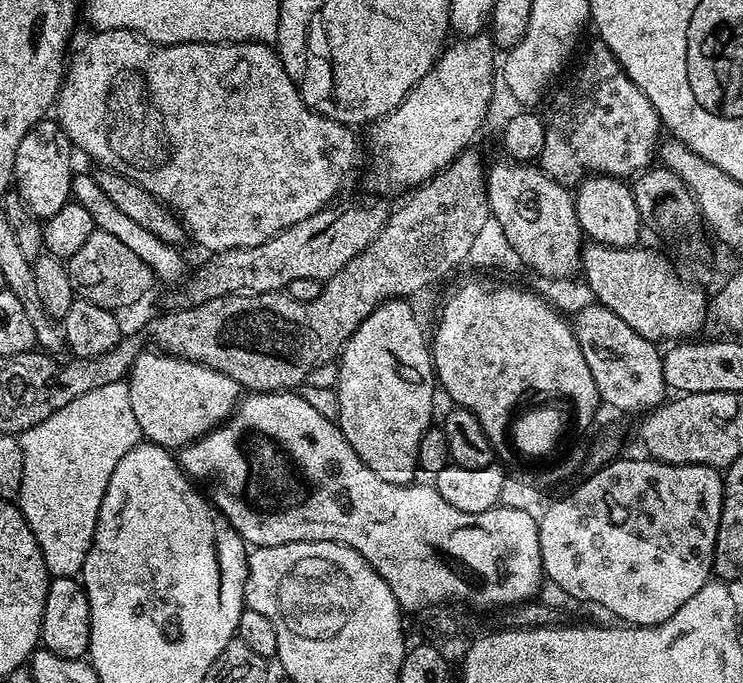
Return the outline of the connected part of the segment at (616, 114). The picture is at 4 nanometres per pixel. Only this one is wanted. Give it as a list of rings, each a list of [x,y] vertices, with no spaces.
[[[599,38],[593,39],[593,44],[581,54],[576,69],[570,72],[559,81],[560,89],[553,94],[552,101],[548,104],[548,113],[544,112],[542,116],[545,146],[538,159],[539,167],[553,180],[565,186],[579,185],[589,174],[617,178],[639,176],[653,163],[658,152],[658,141],[662,136],[660,115],[654,110],[650,98],[646,98],[646,94],[642,94],[642,90],[634,86],[626,70],[622,70],[618,58],[614,58],[612,51]]]

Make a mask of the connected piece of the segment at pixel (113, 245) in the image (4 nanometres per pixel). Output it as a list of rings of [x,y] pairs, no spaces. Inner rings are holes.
[[[96,231],[86,238],[86,243],[78,249],[66,262],[68,274],[75,295],[86,302],[94,302],[94,306],[121,310],[136,304],[154,285],[154,277],[150,266],[130,250],[123,242],[111,234]]]

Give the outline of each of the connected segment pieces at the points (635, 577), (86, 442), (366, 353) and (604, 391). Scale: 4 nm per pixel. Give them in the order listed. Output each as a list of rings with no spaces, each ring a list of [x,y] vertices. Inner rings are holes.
[[[617,458],[612,463],[606,465],[604,468],[597,468],[591,473],[592,477],[589,480],[584,480],[576,489],[573,490],[572,496],[564,496],[561,500],[556,500],[544,513],[539,513],[538,523],[540,525],[540,549],[542,550],[542,562],[544,563],[545,577],[554,582],[558,582],[558,586],[562,586],[562,590],[566,590],[566,594],[574,594],[577,602],[584,600],[588,604],[601,604],[608,612],[613,612],[617,616],[617,621],[623,622],[628,626],[655,626],[666,622],[666,618],[670,618],[682,606],[686,606],[686,601],[689,598],[694,598],[694,594],[698,594],[698,590],[702,590],[702,586],[707,584],[710,577],[713,575],[712,571],[712,555],[714,554],[714,538],[718,534],[718,518],[722,514],[722,490],[724,489],[724,481],[721,473],[715,468],[707,468],[701,464],[664,464],[661,460],[654,460],[651,458],[643,458],[644,460],[624,460],[625,458]]]
[[[124,380],[110,382],[108,386],[98,386],[98,390],[90,390],[86,394],[74,398],[74,402],[66,402],[66,406],[62,406],[62,410],[54,410],[54,414],[50,414],[50,418],[46,418],[42,422],[38,422],[38,426],[19,433],[18,439],[20,441],[20,449],[22,450],[22,486],[20,487],[20,495],[18,497],[20,512],[26,518],[34,538],[38,538],[38,546],[44,555],[49,577],[79,577],[83,573],[86,554],[92,545],[94,526],[98,522],[98,510],[102,506],[102,498],[106,494],[106,486],[110,486],[110,474],[114,474],[114,466],[118,466],[118,462],[122,462],[122,458],[126,458],[126,454],[130,454],[130,450],[136,444],[141,443],[142,440],[138,418],[134,418],[134,410],[130,407],[130,390],[127,383]]]
[[[404,298],[387,300],[385,304],[380,304],[370,313],[366,322],[362,322],[362,326],[358,326],[358,330],[354,330],[352,337],[344,343],[344,351],[338,357],[339,372],[335,386],[338,394],[338,406],[340,407],[338,423],[346,442],[350,442],[350,446],[354,446],[354,454],[358,454],[358,458],[362,458],[362,462],[366,462],[366,466],[370,466],[370,470],[374,470],[374,474],[378,474],[378,478],[383,478],[386,482],[394,482],[395,484],[410,484],[417,479],[418,442],[422,442],[422,434],[426,434],[426,430],[433,427],[432,407],[436,404],[436,392],[438,396],[438,381],[436,379],[436,368],[432,365],[430,340],[426,332],[424,336],[419,322],[416,321],[416,312],[408,304],[411,303]]]
[[[598,302],[591,303],[578,309],[570,323],[572,333],[578,338],[582,358],[586,358],[590,374],[594,374],[594,386],[601,401],[620,412],[644,414],[659,408],[666,400],[661,349],[656,349],[659,347],[653,341],[642,338],[642,334],[630,330],[630,326],[609,308],[603,308]]]

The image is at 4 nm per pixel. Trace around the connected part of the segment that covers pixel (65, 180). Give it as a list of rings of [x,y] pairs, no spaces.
[[[52,118],[39,120],[30,130],[30,134],[26,134],[26,138],[22,138],[22,143],[18,145],[14,188],[20,193],[33,216],[41,222],[58,214],[58,210],[62,210],[62,206],[70,202],[74,175],[72,152],[74,153],[72,139]]]

